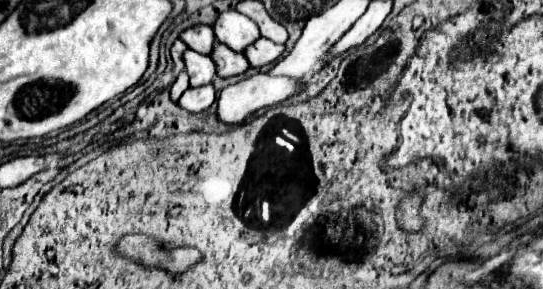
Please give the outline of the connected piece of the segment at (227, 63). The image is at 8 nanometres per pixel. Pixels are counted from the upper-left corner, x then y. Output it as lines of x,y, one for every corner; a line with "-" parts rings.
216,44
214,52
210,56
216,64
216,74
220,78
232,78
232,76
240,76
244,74
250,64
246,60
246,56
242,52
232,52
232,48
226,48
224,44

